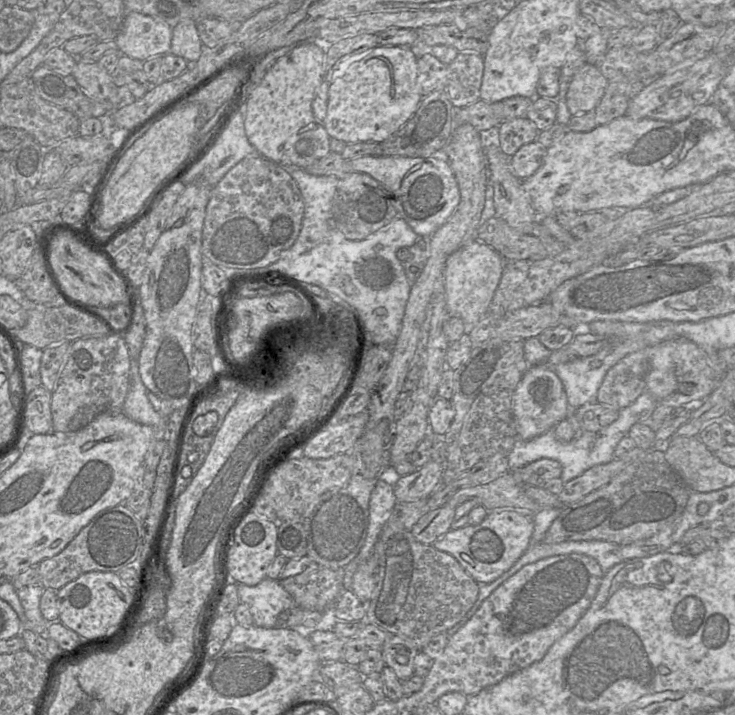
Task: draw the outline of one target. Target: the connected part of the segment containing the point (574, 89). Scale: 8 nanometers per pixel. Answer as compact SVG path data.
M585 63L569 81L566 105L571 116L595 110L605 93L608 80L597 65Z

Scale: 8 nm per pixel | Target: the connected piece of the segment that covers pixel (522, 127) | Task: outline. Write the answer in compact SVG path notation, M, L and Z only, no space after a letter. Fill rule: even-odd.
M526 117L502 121L497 127L499 146L502 152L512 156L523 145L536 140L538 131Z

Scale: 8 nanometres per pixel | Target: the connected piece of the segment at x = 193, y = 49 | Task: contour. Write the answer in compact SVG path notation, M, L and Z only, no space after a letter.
M183 19L172 27L169 53L183 57L188 63L194 63L201 54L201 44L194 20Z

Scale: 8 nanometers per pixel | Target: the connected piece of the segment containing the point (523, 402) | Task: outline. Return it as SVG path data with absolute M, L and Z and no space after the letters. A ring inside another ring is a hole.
M545 365L529 366L512 395L512 413L518 438L531 440L553 430L570 414L570 407L562 382L553 368Z

